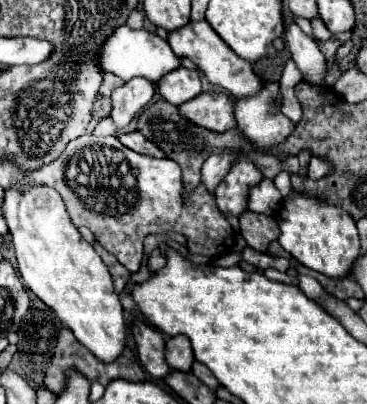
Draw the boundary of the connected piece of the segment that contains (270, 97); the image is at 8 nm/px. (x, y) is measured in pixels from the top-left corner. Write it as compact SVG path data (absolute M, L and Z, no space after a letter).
M268 82L260 92L238 100L234 106L238 130L246 134L260 152L268 152L294 130L294 124L274 106L276 96L278 82Z

